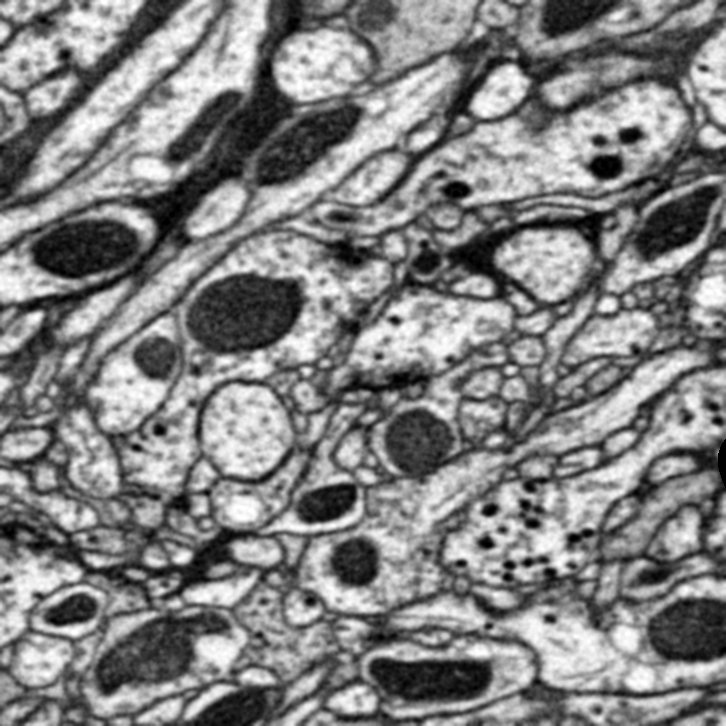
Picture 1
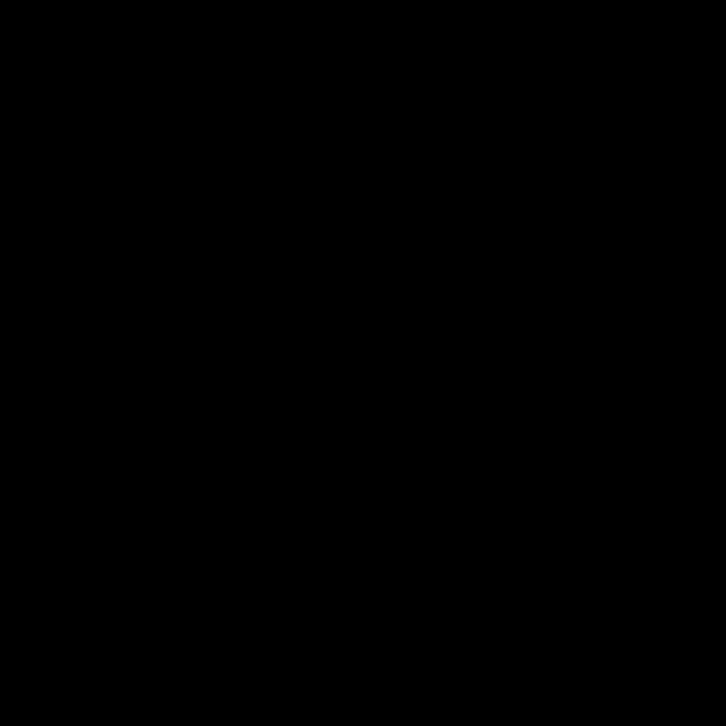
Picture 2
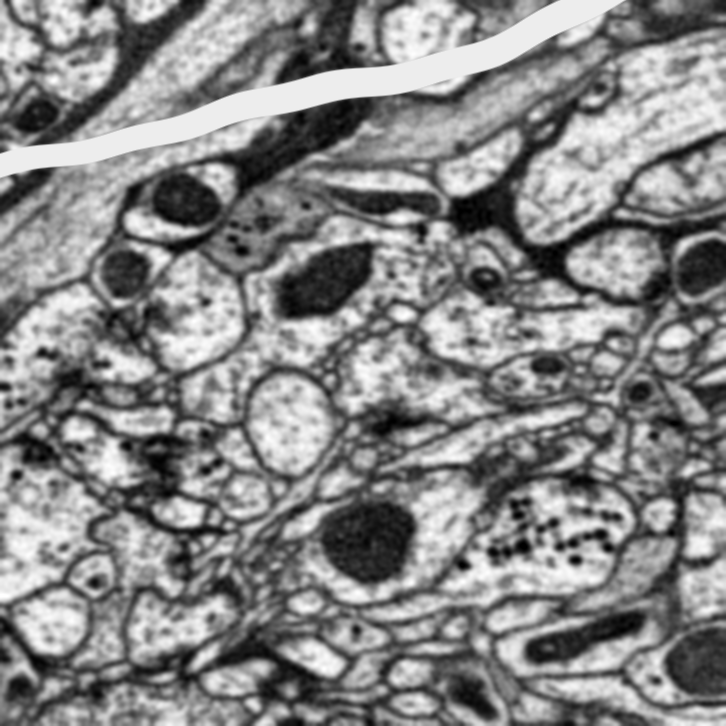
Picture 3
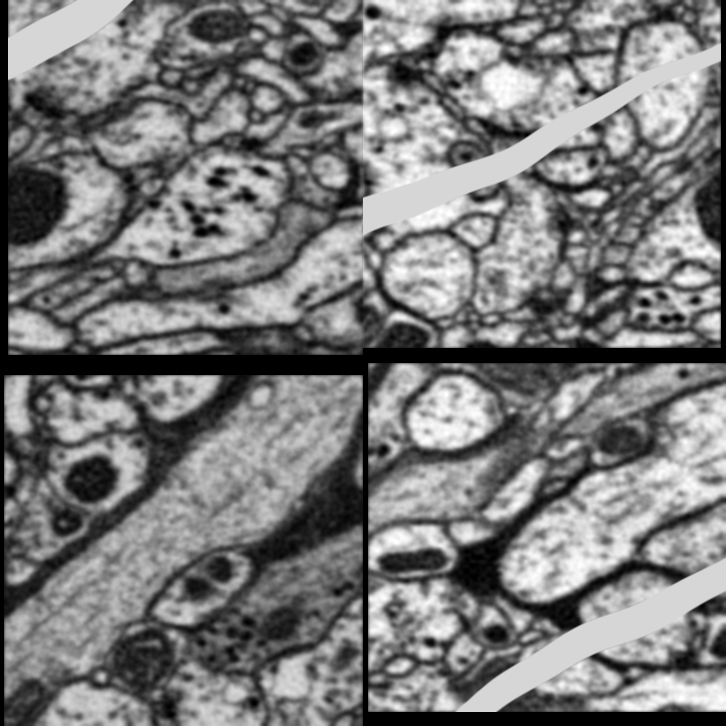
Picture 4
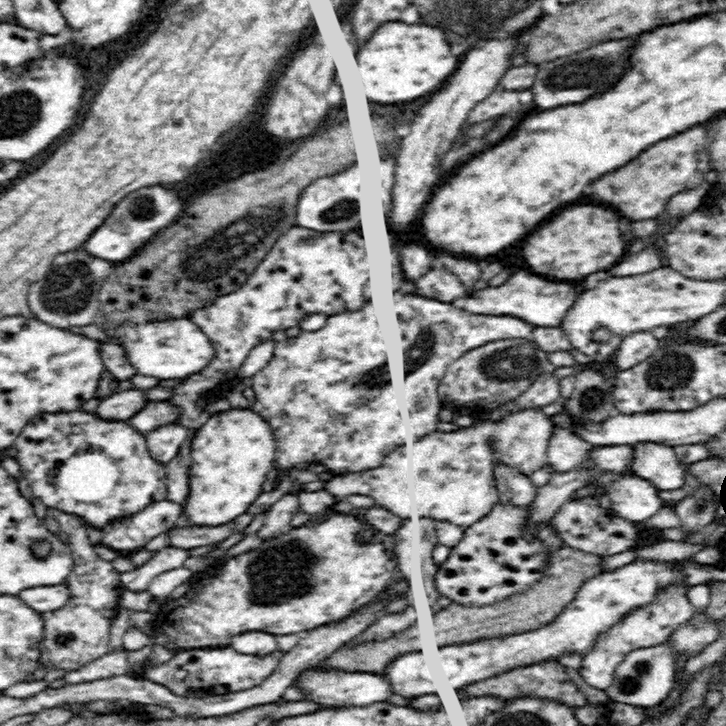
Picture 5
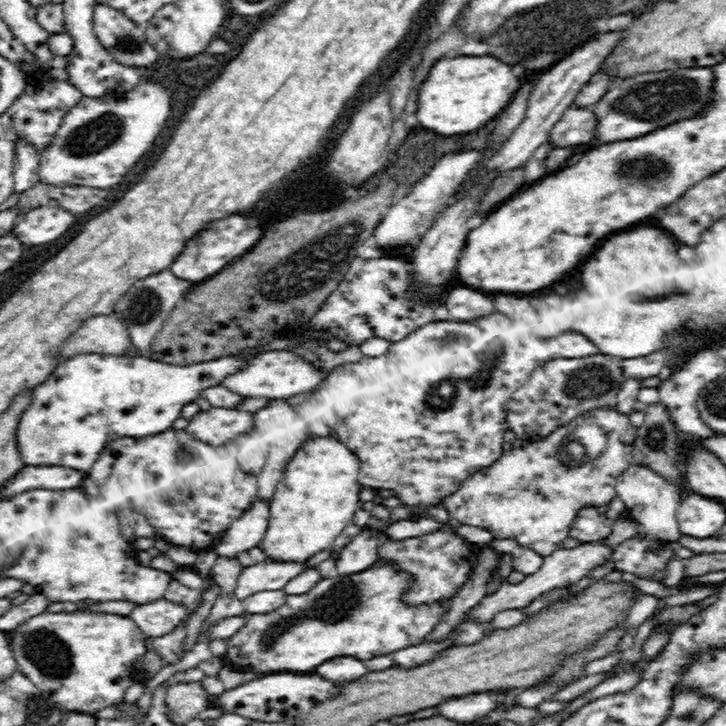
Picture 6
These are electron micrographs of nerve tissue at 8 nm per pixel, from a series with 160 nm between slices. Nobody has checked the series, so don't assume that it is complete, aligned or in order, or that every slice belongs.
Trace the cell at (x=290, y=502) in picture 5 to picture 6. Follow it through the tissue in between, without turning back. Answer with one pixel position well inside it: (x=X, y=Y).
(x=361, y=554)

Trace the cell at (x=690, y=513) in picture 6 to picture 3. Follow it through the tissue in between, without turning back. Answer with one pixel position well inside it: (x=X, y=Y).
(x=662, y=514)

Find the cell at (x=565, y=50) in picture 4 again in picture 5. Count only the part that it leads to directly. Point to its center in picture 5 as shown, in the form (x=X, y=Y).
(x=159, y=413)

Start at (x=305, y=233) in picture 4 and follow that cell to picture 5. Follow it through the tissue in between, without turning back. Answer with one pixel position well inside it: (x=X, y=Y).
(x=456, y=624)

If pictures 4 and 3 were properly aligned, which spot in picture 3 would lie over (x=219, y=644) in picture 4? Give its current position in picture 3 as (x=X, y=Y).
(x=207, y=256)

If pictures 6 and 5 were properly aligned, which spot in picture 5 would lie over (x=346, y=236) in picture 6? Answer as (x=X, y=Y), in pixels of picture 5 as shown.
(x=275, y=208)

